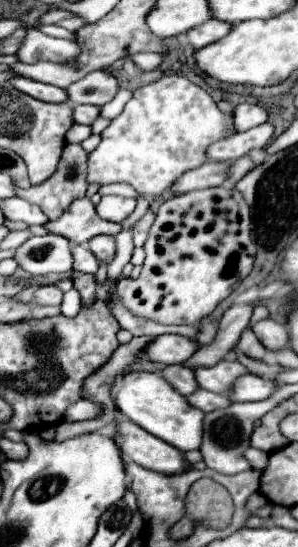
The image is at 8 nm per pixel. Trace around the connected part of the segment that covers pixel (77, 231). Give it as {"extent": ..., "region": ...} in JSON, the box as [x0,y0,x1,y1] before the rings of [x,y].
{"extent":[44,198,122,244],"region":[[[90,198],[74,200],[62,212],[62,216],[58,220],[46,222],[44,228],[52,234],[68,238],[72,244],[84,244],[84,242],[88,242],[90,238],[94,238],[98,234],[112,234],[114,236],[122,230],[120,224],[102,220],[96,214],[94,204],[90,202]]]}

